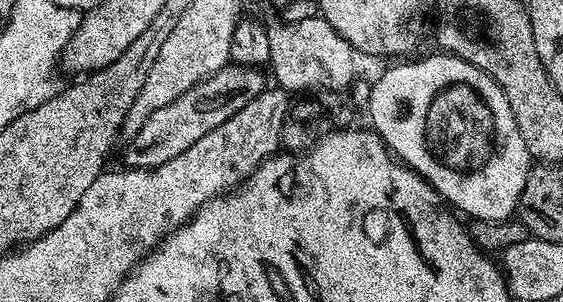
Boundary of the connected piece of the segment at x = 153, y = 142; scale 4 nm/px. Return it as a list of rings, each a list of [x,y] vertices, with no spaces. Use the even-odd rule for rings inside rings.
[[[229,64],[217,74],[210,75],[205,82],[190,88],[190,92],[182,92],[174,104],[158,108],[158,112],[154,112],[154,116],[150,116],[146,124],[138,128],[138,136],[127,139],[123,165],[133,170],[157,170],[166,164],[166,160],[182,156],[190,144],[198,144],[206,132],[214,132],[218,124],[226,124],[234,112],[246,108],[250,100],[254,100],[266,89],[263,73],[263,69],[254,66]]]

